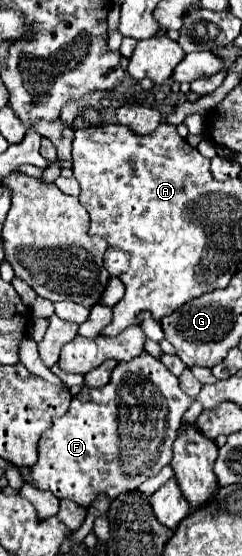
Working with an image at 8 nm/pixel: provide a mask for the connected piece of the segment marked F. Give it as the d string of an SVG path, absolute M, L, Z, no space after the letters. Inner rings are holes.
M142 351L130 361L122 361L112 369L108 385L100 389L84 387L72 399L64 417L56 417L54 425L42 433L38 445L38 461L30 467L30 475L36 489L52 491L58 499L70 499L80 507L90 507L100 495L110 499L134 491L146 479L158 475L158 471L172 459L172 443L192 399L178 387L178 377L170 373L160 359Z

